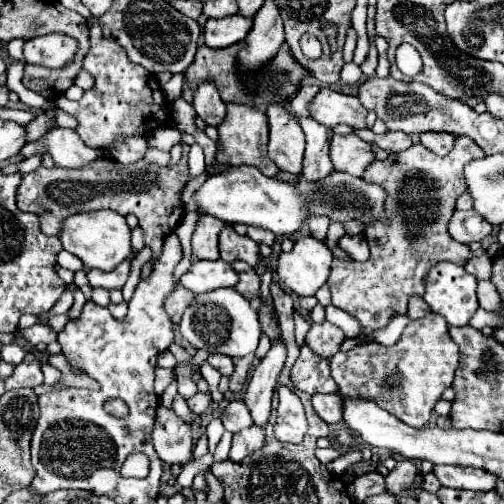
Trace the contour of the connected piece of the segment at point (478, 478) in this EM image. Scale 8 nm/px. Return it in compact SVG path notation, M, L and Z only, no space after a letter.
M437 465L433 467L441 485L453 489L469 489L469 491L491 491L495 489L497 477L493 473L485 473L485 469L473 469L463 465Z

